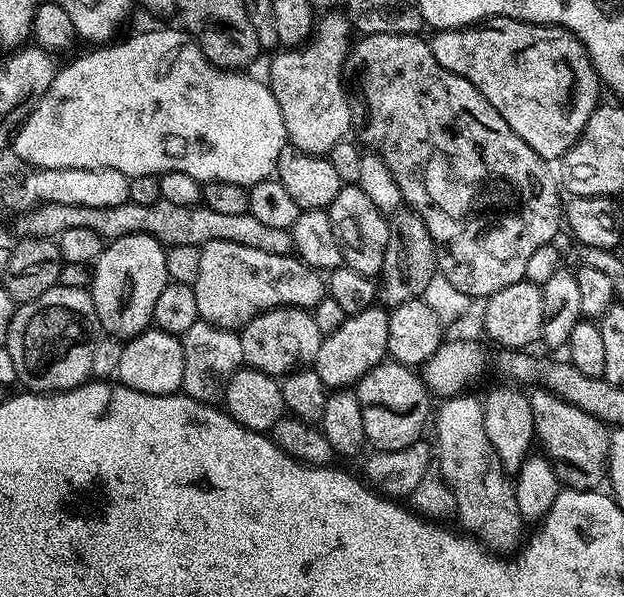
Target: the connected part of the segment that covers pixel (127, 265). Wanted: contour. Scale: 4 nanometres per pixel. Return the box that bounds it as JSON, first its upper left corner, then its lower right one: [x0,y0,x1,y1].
[91,234,169,340]

